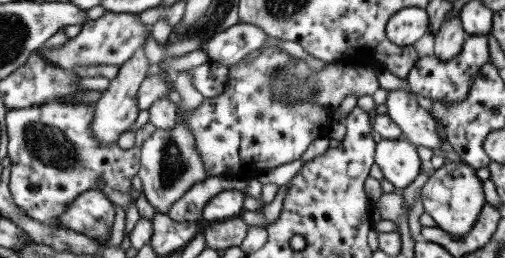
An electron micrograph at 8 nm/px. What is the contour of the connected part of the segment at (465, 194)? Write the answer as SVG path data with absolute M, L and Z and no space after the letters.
M445 161L441 168L433 171L421 187L420 200L424 212L435 222L436 227L455 239L473 228L485 205L482 182L477 179L475 171L464 162Z

